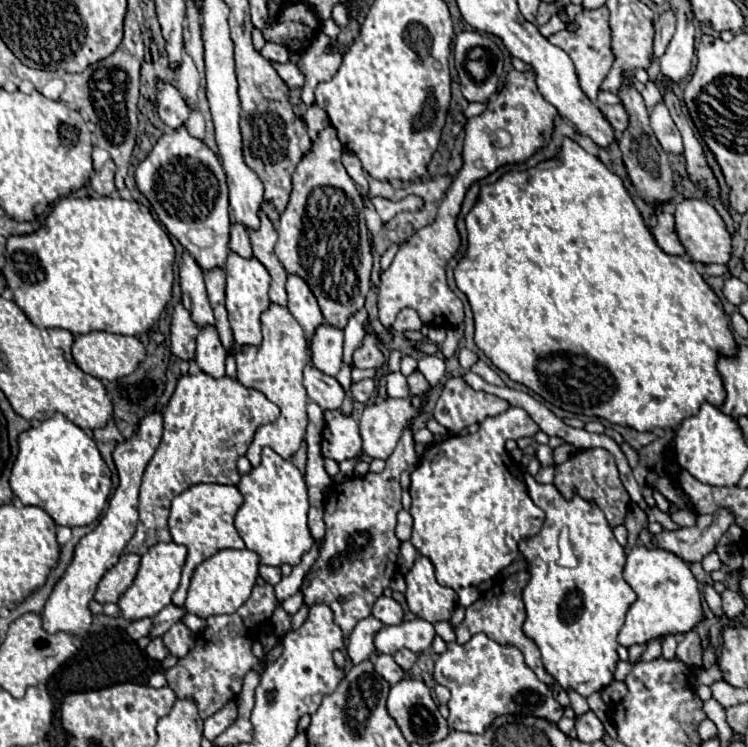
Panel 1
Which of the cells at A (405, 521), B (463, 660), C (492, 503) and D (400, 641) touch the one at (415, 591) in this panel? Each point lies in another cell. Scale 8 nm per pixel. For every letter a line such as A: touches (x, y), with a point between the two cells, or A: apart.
A: apart
B: apart
C: touches (434, 573)
D: touches (425, 619)

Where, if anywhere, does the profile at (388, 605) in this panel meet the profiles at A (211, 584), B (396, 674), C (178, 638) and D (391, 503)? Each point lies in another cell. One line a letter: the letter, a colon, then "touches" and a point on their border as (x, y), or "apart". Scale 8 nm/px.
A: apart
B: apart
C: apart
D: touches (373, 603)

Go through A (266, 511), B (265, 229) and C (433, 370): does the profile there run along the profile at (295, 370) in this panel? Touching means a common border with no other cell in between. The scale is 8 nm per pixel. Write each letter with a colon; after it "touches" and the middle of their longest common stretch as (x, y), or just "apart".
A: touches (273, 451)
B: touches (278, 303)
C: apart

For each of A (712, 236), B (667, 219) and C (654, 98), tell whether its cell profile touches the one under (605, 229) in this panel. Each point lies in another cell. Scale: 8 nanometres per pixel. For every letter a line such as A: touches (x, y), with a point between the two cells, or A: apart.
A: touches (690, 258)
B: touches (661, 247)
C: apart

